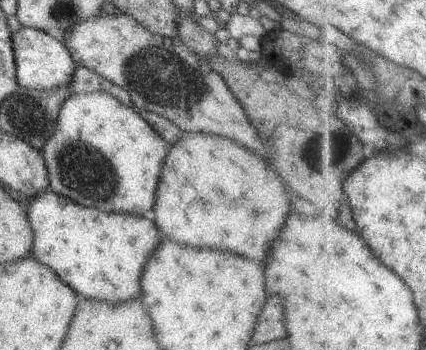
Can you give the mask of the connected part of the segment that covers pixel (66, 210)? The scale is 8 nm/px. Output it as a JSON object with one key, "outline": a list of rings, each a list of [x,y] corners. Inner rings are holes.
{"outline":[[[49,188],[32,198],[27,197],[24,207],[32,229],[31,253],[39,263],[45,263],[77,293],[89,299],[123,301],[140,297],[140,275],[149,256],[161,241],[159,228],[149,215],[133,215],[121,212],[107,213],[97,208],[75,203],[72,199],[59,195]]]}

